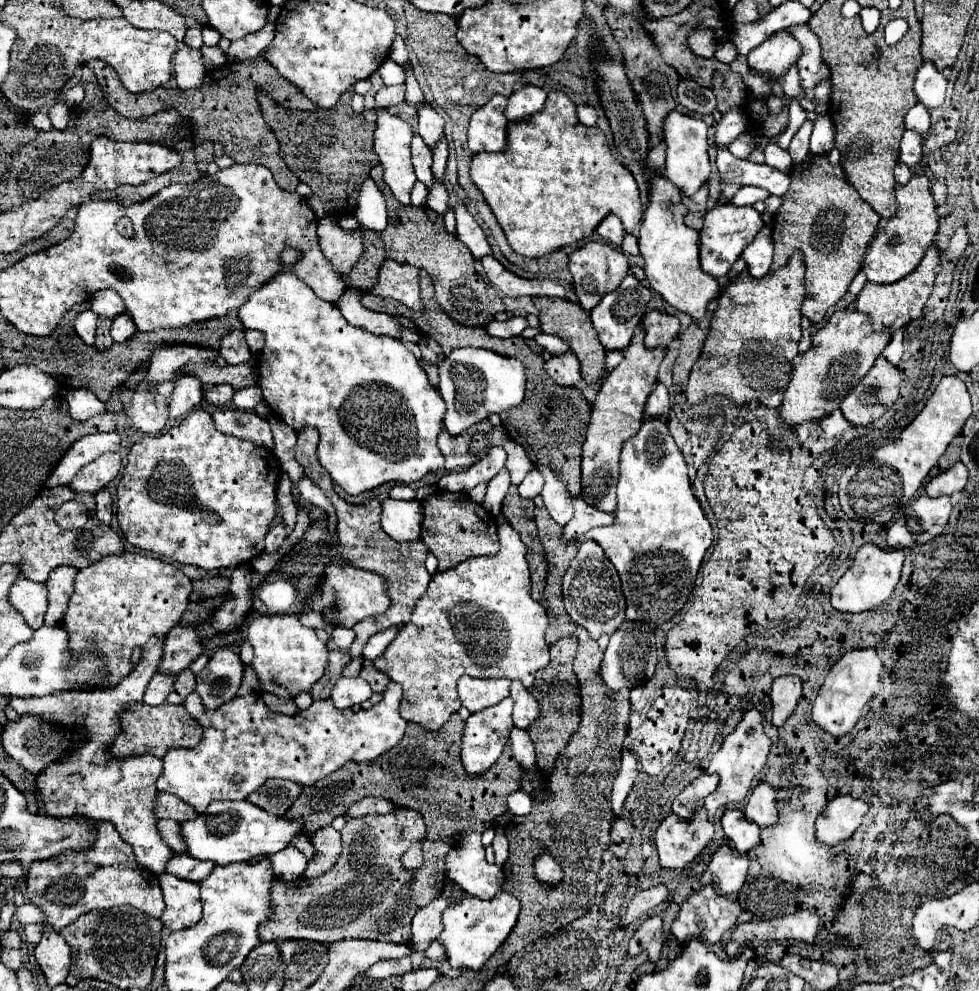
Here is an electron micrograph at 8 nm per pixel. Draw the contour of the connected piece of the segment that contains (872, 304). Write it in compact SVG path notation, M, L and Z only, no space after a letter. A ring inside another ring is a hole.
M932 245L926 251L920 265L910 275L906 275L904 279L890 283L890 285L880 285L880 287L874 285L874 283L866 283L866 287L856 297L856 311L868 315L874 329L888 329L890 333L896 333L898 329L908 325L912 319L922 315L924 303L926 303L926 299L928 299L928 295L932 293L932 287L934 287L936 267L938 267L938 251Z

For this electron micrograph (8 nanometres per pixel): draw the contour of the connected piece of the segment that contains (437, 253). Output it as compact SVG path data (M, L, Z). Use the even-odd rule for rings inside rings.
M374 165L370 175L376 183L384 189L386 205L390 213L390 225L384 229L382 241L386 245L388 259L394 259L398 263L410 263L418 269L428 271L432 275L432 283L436 287L436 299L440 307L458 323L470 325L470 327L484 327L488 321L494 319L498 311L506 311L498 291L474 269L474 257L468 251L468 247L452 233L446 231L444 219L440 213L434 213L430 207L414 207L414 205L402 205L394 199L392 191L382 179L382 165Z

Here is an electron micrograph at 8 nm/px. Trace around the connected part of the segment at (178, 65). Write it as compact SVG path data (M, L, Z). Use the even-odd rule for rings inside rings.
M180 47L174 55L174 77L180 91L196 91L204 81L206 69L202 53L190 47Z

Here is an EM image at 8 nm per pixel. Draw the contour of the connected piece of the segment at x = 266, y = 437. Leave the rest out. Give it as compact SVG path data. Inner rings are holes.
M218 409L212 413L214 425L220 433L240 437L244 441L250 441L258 447L272 449L272 431L266 419L258 417L252 411L240 411L240 409Z

